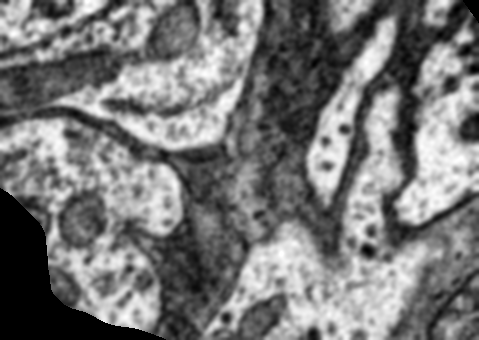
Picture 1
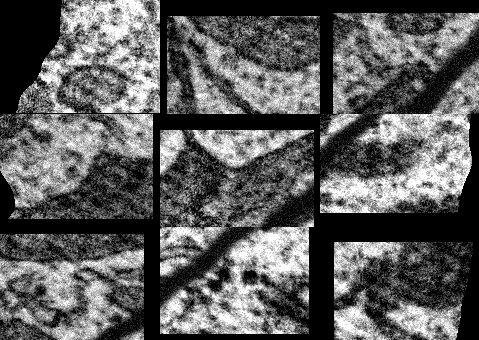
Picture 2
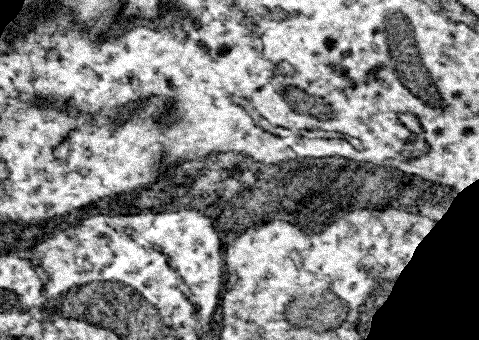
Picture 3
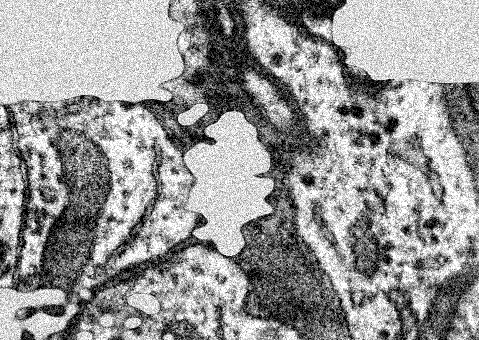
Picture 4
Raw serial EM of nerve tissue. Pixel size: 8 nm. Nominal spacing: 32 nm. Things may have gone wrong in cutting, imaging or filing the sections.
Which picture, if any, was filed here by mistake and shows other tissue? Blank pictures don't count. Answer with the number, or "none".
none

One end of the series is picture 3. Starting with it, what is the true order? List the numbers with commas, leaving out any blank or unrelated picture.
3, 2, 4, 1

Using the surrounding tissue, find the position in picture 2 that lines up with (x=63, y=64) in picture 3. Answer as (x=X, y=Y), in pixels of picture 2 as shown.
(x=384, y=206)

